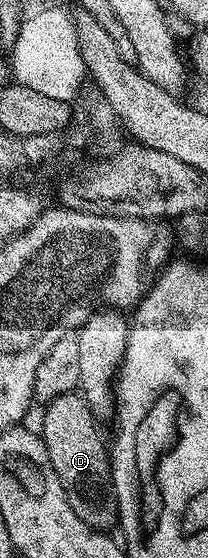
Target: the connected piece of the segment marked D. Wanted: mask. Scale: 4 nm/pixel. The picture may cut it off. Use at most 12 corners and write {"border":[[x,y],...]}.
{"border":[[78,392],[46,403],[41,437],[69,508],[110,531],[109,450]]}

